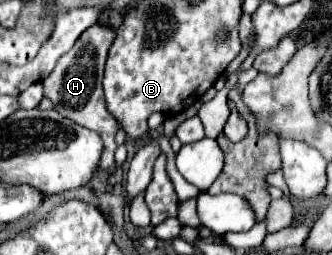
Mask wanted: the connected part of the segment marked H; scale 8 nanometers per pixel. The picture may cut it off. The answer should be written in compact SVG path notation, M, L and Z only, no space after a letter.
M99 24L87 28L79 36L75 46L57 60L57 66L53 68L53 72L41 82L45 88L45 96L57 104L59 114L63 114L65 118L69 118L89 130L95 130L103 138L105 150L103 150L103 158L101 158L101 170L105 170L105 172L113 172L113 168L115 168L115 160L113 160L113 154L117 148L115 134L119 130L119 122L105 108L105 96L103 96L103 88L101 88L107 50L113 40L115 40L115 32L109 28L103 28Z

